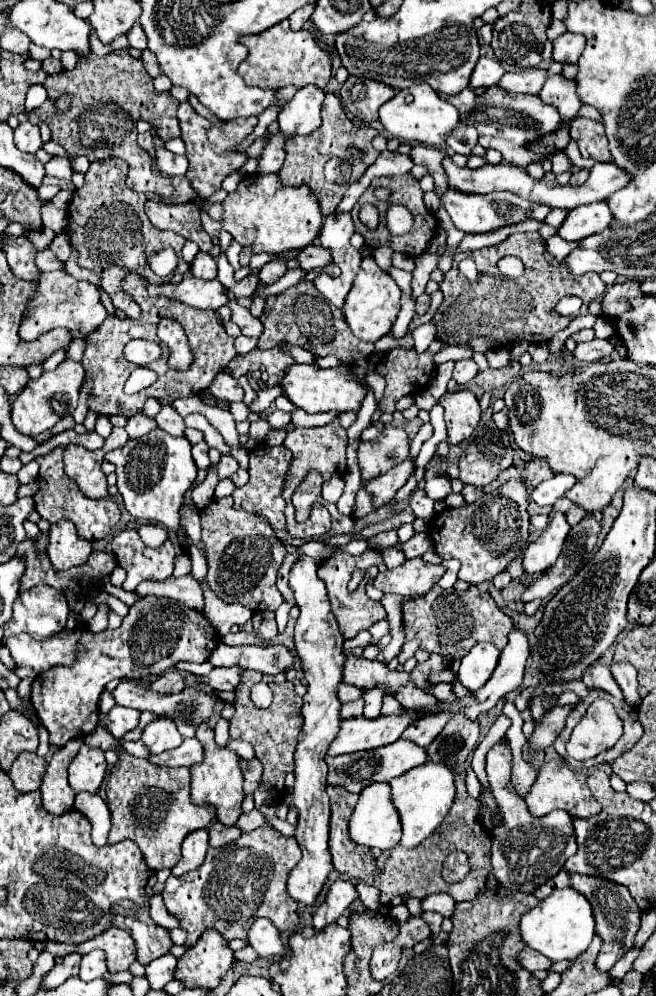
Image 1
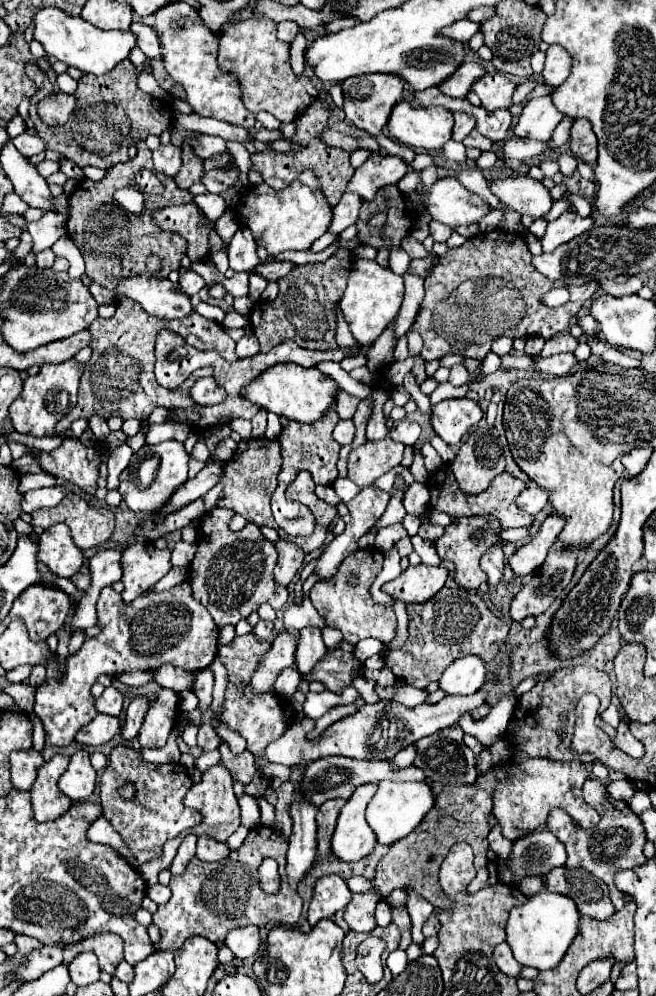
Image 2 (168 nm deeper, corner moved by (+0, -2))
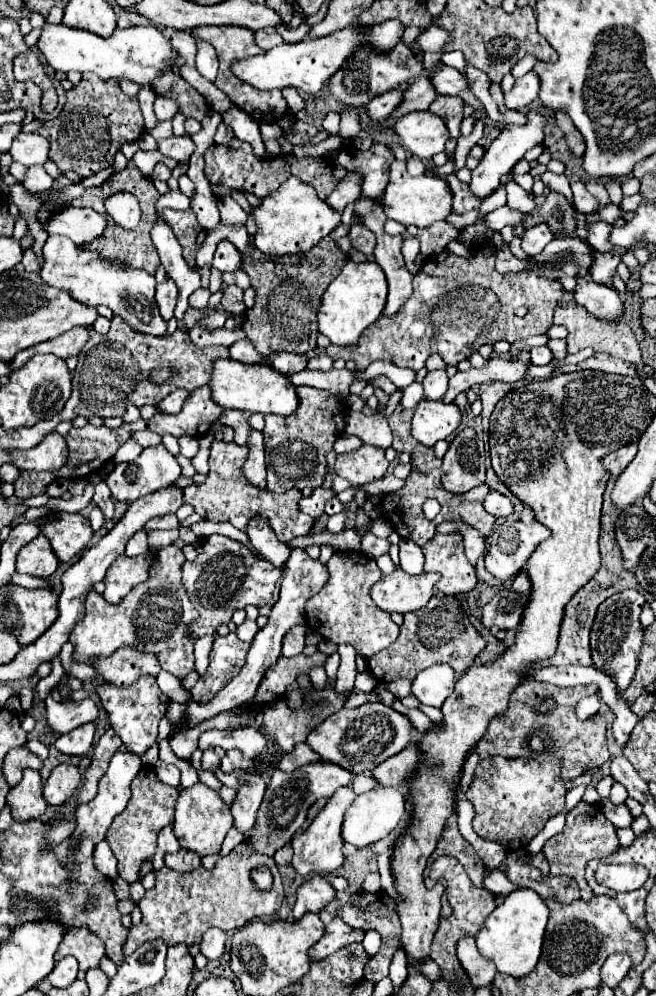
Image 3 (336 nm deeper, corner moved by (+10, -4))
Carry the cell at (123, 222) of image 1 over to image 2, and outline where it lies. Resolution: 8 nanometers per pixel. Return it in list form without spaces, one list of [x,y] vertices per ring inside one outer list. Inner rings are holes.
[[[145,141],[137,143],[137,157],[119,163],[111,167],[101,181],[91,181],[83,179],[77,187],[75,193],[71,195],[71,215],[67,219],[67,233],[81,251],[85,265],[87,265],[87,275],[99,283],[101,287],[113,291],[111,279],[123,279],[123,277],[135,277],[135,275],[147,275],[147,257],[149,255],[159,255],[161,257],[161,271],[159,277],[167,277],[171,271],[179,269],[181,255],[187,249],[187,241],[179,233],[165,233],[153,223],[153,211],[163,209],[169,205],[181,205],[191,203],[193,195],[189,191],[179,191],[175,187],[173,179],[161,177],[161,183],[165,191],[161,195],[145,195],[145,215],[135,217],[129,215],[125,209],[121,209],[113,201],[113,193],[121,187],[131,187],[135,185],[135,173],[143,167],[149,169],[151,163],[151,151],[147,149]]]

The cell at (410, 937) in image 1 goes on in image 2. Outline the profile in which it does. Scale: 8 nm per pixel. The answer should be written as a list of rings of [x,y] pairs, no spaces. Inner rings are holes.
[[[391,907],[391,919],[401,931],[399,949],[405,951],[411,945],[411,919],[409,919],[409,913],[407,913],[405,907]]]

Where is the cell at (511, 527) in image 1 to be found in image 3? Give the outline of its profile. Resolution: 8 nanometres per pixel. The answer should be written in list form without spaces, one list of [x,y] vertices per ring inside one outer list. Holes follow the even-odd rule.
[[[435,533],[427,545],[423,545],[425,571],[441,573],[437,589],[445,595],[467,593],[477,585],[475,567],[467,561],[461,549],[461,533],[441,535]]]

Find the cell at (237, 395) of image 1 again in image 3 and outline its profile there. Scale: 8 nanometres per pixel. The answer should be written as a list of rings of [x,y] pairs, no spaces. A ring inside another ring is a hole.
[[[175,389],[173,393],[169,393],[157,407],[163,411],[163,413],[179,413],[183,409],[183,403],[185,403],[185,397],[189,393],[185,393],[185,389]]]

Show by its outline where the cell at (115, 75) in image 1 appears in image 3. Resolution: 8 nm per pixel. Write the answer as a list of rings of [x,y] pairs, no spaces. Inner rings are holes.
[[[83,75],[81,83],[67,91],[67,101],[57,119],[45,121],[37,133],[51,141],[49,159],[65,171],[75,171],[89,177],[101,169],[111,167],[115,151],[129,141],[137,141],[145,131],[143,115],[137,97],[123,95],[117,81],[105,81],[97,75]]]

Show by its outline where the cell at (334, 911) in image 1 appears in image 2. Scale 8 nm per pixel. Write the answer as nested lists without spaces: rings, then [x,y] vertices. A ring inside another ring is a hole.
[[[325,875],[317,879],[309,903],[309,923],[315,927],[321,919],[331,919],[337,911],[345,909],[351,901],[351,891],[339,875]]]

